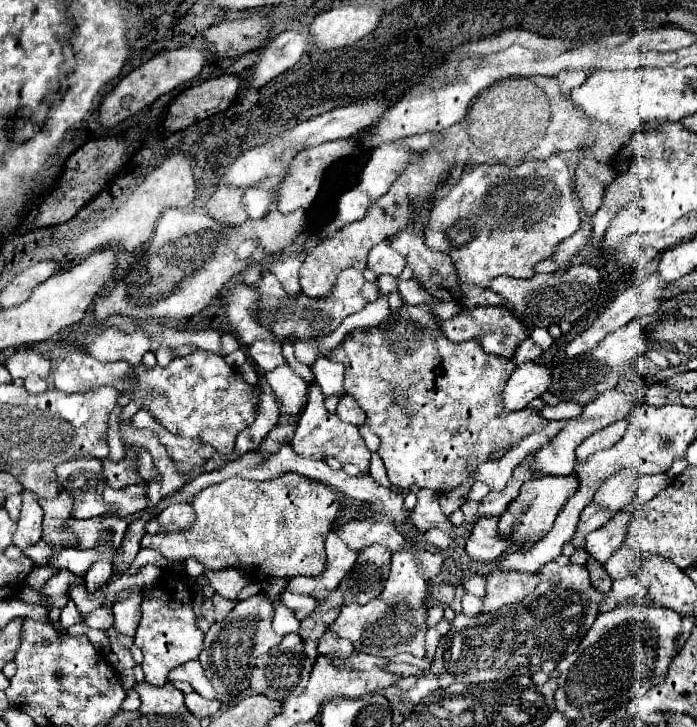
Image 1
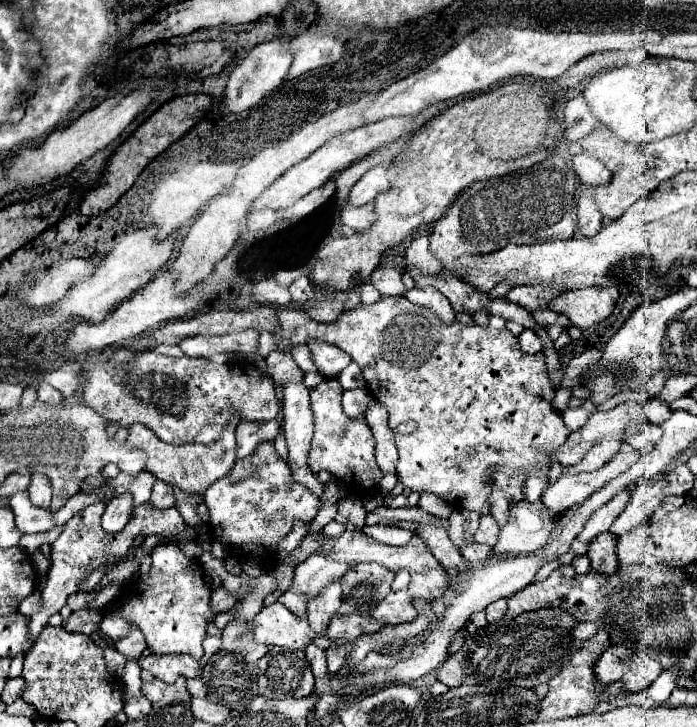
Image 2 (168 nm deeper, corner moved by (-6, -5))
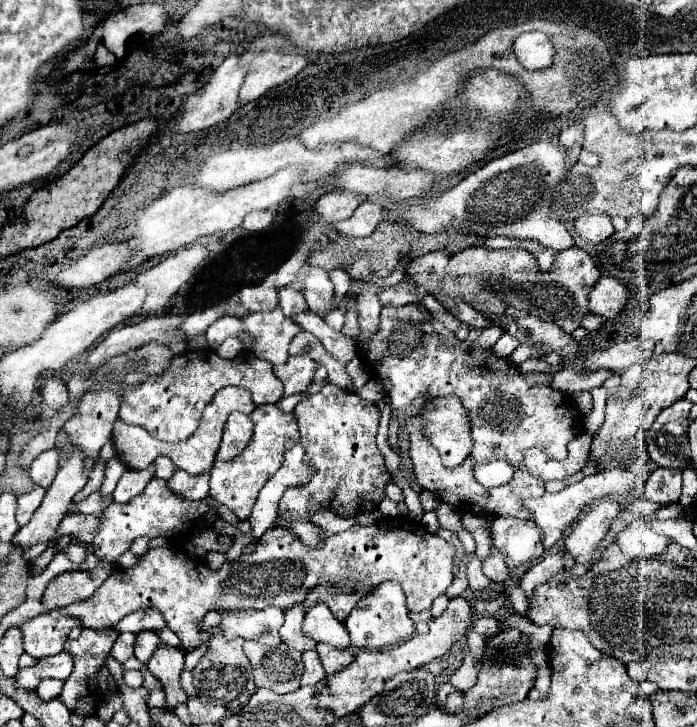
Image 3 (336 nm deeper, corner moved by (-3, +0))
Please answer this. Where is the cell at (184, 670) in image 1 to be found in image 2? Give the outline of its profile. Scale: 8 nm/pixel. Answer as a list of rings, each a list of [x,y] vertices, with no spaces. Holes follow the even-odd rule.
[[[168,654],[168,656],[146,656],[138,660],[140,668],[152,672],[162,682],[176,682],[178,676],[184,678],[200,678],[200,662],[186,654]]]

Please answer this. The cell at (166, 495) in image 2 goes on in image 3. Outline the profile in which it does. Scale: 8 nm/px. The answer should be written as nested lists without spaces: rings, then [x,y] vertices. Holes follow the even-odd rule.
[[[177,471],[169,481],[167,485],[181,497],[185,499],[193,499],[193,501],[199,501],[203,497],[209,495],[209,473],[205,473],[203,477],[195,477],[195,475],[189,475],[189,473],[183,473],[183,471]]]

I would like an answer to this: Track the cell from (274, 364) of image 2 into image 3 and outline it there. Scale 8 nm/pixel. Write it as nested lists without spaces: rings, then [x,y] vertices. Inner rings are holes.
[[[289,357],[287,365],[275,367],[277,377],[285,385],[285,395],[305,393],[313,383],[313,373],[319,365],[309,357]]]

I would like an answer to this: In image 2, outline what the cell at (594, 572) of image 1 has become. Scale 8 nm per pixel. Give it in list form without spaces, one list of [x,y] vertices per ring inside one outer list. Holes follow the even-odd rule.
[[[602,532],[600,536],[594,538],[594,542],[590,544],[588,550],[588,558],[590,558],[590,566],[594,572],[604,574],[604,576],[612,576],[618,570],[618,558],[616,558],[616,540],[614,536],[608,536],[606,532]]]

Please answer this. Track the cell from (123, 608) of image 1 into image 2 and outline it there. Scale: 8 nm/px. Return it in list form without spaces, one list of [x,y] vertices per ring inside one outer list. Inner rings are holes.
[[[136,624],[130,626],[130,632],[126,638],[116,642],[116,650],[122,652],[124,656],[130,656],[136,660],[142,656],[142,652],[146,650],[146,642],[144,642],[144,634],[140,632],[140,628]]]

